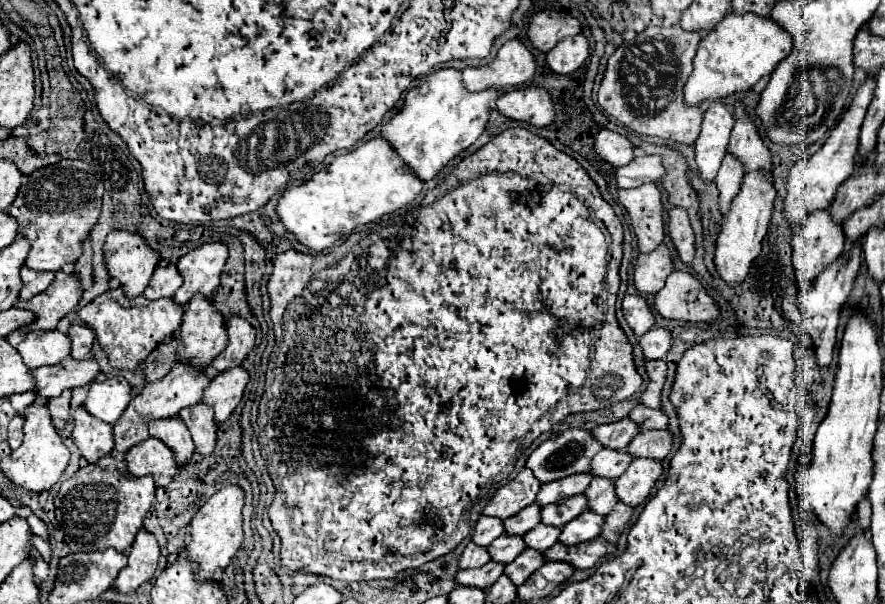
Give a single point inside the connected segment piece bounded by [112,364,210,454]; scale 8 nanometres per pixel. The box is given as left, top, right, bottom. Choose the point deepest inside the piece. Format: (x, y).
(181, 387)

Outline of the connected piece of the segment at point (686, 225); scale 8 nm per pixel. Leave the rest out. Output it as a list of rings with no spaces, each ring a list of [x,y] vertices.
[[[672,208],[668,212],[668,232],[672,238],[672,244],[684,264],[690,264],[694,258],[694,230],[690,226],[688,214],[684,208]]]

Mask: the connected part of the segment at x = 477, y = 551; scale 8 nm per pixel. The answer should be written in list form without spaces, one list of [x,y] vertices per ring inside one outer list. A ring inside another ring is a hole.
[[[468,544],[458,560],[458,568],[460,570],[466,570],[466,568],[480,568],[484,566],[486,562],[490,562],[490,558],[486,556],[486,550],[484,548],[478,548],[476,544]]]

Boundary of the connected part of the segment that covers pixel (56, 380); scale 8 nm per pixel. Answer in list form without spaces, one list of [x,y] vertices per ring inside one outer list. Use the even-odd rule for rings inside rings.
[[[64,358],[60,364],[46,366],[46,368],[36,368],[34,370],[34,380],[36,380],[36,396],[38,398],[54,398],[66,388],[78,388],[84,384],[90,384],[100,376],[100,368],[96,360],[70,360]]]

